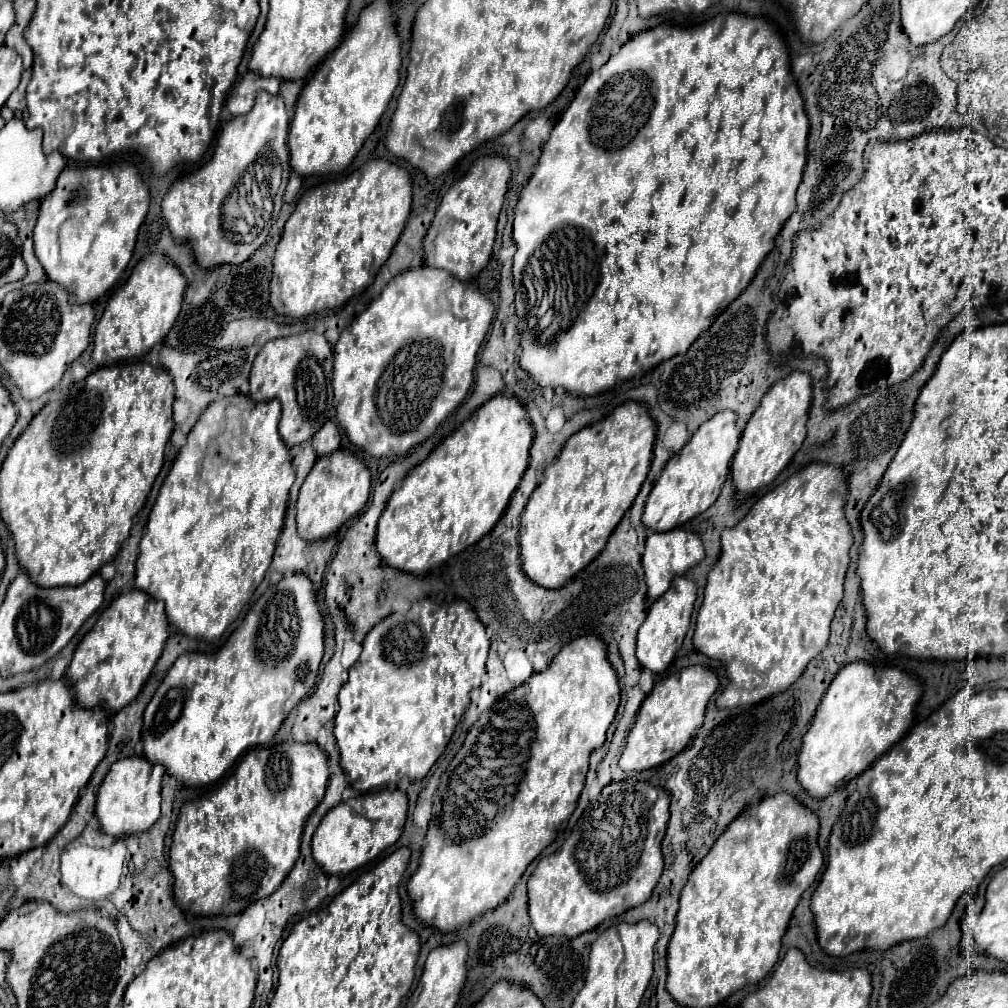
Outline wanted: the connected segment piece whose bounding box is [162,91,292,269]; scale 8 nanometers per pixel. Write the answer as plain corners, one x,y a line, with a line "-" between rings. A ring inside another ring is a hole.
260,91
256,95
256,101
254,101
254,107
250,113
232,117
224,125
222,133
216,141
212,159
198,171
188,173
182,179
174,181
172,187
168,189
168,193
162,201
162,215
168,223
168,229
174,239
190,241
200,267
212,269
212,267
224,265
224,263
240,265
262,245
264,237
270,231
270,225
278,217
278,211
282,207
282,193
288,183
290,171
292,171
290,157
288,157
288,145
286,145
288,127
290,127
290,117
284,109
282,95
270,95
270,93
-
274,161
280,161
282,173
278,173
278,169
274,169

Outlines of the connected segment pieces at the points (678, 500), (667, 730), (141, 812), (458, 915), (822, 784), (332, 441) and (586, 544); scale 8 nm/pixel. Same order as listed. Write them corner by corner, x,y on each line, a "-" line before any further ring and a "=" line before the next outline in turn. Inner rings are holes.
732,411
716,413
710,421
706,421
662,469
662,475
646,501
642,523
652,531
670,531
704,513
720,495
732,465
732,457
738,449
738,441
740,431
=
690,665
680,673
674,673
658,681
654,689
646,695
638,711
636,723
626,739
626,749
618,761
620,769
624,771
652,769
684,751
686,745
694,739
696,731
702,727
706,705
718,687
720,681
716,671
704,665
=
126,757
116,761
100,785
96,797
96,815
104,833
122,837
124,833
142,833
160,817
160,783
164,765
150,763
146,757
=
592,633
592,635
578,637
578,639
570,641
568,645
564,645
560,649
560,653
548,663
546,671
532,673
532,677
526,683
522,683
520,687
512,689
502,699
498,699
490,707
490,711
486,715
482,715
472,725
472,729
466,735
466,741
464,741
462,749
456,753
456,757
452,759
452,763
448,765
448,769
440,777
440,787
438,787
436,799
434,799
434,813
432,813
432,821
428,825
426,845
424,845
424,851
422,851
422,861
420,861
418,871
410,877
410,883
408,883
408,893
410,893
412,901
414,901
414,913
426,925
432,925
442,933
456,931
456,929
468,925
470,921
478,919
482,913
486,913
486,911
494,909
496,905
500,905
510,895
512,887
518,883
518,879
522,877
526,867
542,853
544,847
548,847
554,841
556,829
574,813
576,801
580,797
580,791
584,787
584,779
586,779
586,773
588,773
588,759
590,759
594,749
604,745
606,731
608,731
610,723
616,717
618,705
620,705
620,687
618,687
618,675
616,675
614,667
608,661
608,645
604,643
604,639
598,633
=
866,661
844,665
832,679
802,739
798,757
800,785
812,797
822,799
864,773
912,727
920,695
922,681
898,667
874,667
=
326,421
318,433
312,437
312,447
318,453
318,457
328,455
340,447
340,431
332,421
=
626,401
618,405
608,417
580,429
566,441
562,453
556,457
556,463
546,469
544,481
534,489
520,517
522,569
534,583
546,589
558,589
604,549
610,533
642,489
652,463
654,439
656,423
650,417
648,407
640,401

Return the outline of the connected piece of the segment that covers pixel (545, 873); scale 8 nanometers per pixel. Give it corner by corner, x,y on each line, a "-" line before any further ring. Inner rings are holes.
618,781
606,785
596,799
590,801
582,817
572,829
572,835
564,845
540,859
528,881
528,913
538,935
564,935
576,937
592,931
602,921
638,907
648,901
652,889
662,875
660,843
670,819
670,793
662,787
654,787
648,781

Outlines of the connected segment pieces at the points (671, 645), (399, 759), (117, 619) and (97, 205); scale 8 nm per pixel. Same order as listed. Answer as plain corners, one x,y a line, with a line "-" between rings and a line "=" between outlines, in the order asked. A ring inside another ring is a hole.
682,575
674,577
670,589
652,603
646,621
638,629
638,645
636,645
636,657
644,669
650,669
652,673
664,673
668,669
690,629
694,601
696,601
696,583
=
428,599
414,601
408,611
404,611
404,613
390,613
384,621
380,621
366,635
366,639
362,643
362,655
350,667
348,681
340,689
340,695
338,695
340,711
336,715
336,729
334,729
336,743
338,743
338,749
340,749
340,765
346,771
348,781
352,783
352,787
358,793
368,793
368,791
376,791
376,789
386,787
386,785
396,785
402,777
408,777
408,779
422,779
422,777
426,777
426,773
430,771
434,761
442,755
446,743
450,741
450,737
454,733
454,727
458,725
464,709
468,707
472,689
476,689
480,685
482,675
486,673
486,665
484,663
486,663
486,657
488,657
488,647
490,647
490,641
488,641
486,629
480,623
480,619
474,613
474,609
470,609
470,605
466,605
466,601
452,601
452,603
434,603
434,601
428,603
=
140,589
120,593
120,597
100,615
96,625
86,633
74,651
72,663
68,665
66,679
76,691
76,699
84,707
104,705
110,711
120,711
138,697
156,661
162,655
168,639
166,611
160,601
146,597
-
140,595
144,611
140,615
=
114,163
98,167
64,167
56,187
40,201
38,221
34,227
34,255
44,267
50,281
68,289
74,303
92,303
102,297
124,273
132,259
138,229
148,213
150,191
132,163

